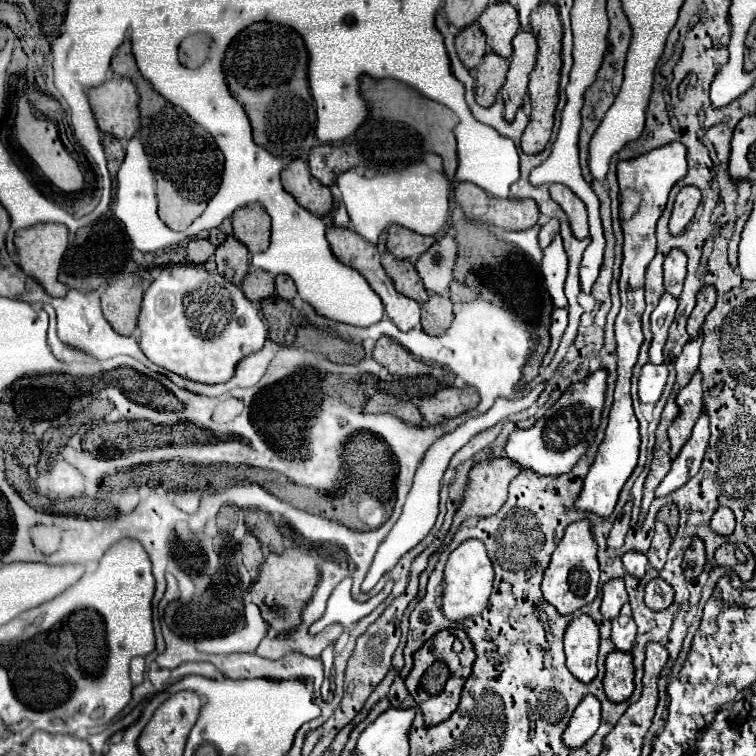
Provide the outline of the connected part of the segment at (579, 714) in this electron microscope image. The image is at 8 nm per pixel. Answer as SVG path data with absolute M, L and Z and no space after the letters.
M588 693L576 707L562 739L568 747L582 747L596 733L598 725L600 725L600 701Z

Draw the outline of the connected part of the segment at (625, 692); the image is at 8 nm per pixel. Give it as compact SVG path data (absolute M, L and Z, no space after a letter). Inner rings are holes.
M612 651L606 659L604 691L610 701L626 701L634 691L634 663L632 653Z

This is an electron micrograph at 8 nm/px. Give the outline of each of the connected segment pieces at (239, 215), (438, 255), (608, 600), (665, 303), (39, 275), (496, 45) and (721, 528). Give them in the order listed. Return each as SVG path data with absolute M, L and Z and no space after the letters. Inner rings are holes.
M242 207L232 215L234 237L248 247L248 251L260 253L270 245L270 217L264 209Z
M452 235L440 237L424 255L416 261L416 271L430 293L444 295L450 281L452 281L452 269L456 263L458 245Z
M610 579L606 585L604 585L604 597L602 597L602 615L606 619L614 619L622 605L628 601L628 593L624 589L624 579Z
M664 293L660 303L658 303L658 307L652 311L652 333L654 333L654 339L652 339L648 355L650 355L650 361L656 363L656 365L664 363L662 349L664 349L664 343L666 343L668 327L674 321L676 307L678 307L678 299L672 297L670 293Z
M48 223L48 225L32 225L28 229L20 229L16 231L14 237L14 245L18 249L18 263L22 267L22 271L30 277L34 277L48 295L52 297L64 297L68 293L68 287L64 287L58 281L58 267L60 267L60 259L66 251L68 245L68 229L60 223Z
M502 1L502 3L492 3L478 19L482 31L486 33L486 41L490 49L508 59L512 55L512 39L518 33L518 11Z
M718 507L712 515L710 527L720 535L732 535L732 531L734 531L734 513L728 507Z

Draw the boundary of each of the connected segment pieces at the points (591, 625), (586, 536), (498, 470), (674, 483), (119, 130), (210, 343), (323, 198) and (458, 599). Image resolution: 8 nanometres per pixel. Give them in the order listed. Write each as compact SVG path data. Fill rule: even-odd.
M580 615L568 623L568 629L564 633L566 667L582 683L590 683L598 673L598 645L598 625L590 615Z
M580 519L580 521L570 523L566 527L562 541L558 543L558 547L552 555L552 561L550 561L550 565L544 573L544 581L542 581L544 599L550 605L554 605L560 615L574 613L576 609L594 601L596 589L598 589L598 573L600 573L596 553L598 553L598 545L592 537L590 519Z
M508 457L476 463L470 471L466 499L454 515L454 521L452 521L446 541L452 539L452 535L460 527L460 523L466 521L468 517L494 515L506 501L508 485L518 473L520 473L520 467Z
M702 411L696 425L694 425L692 437L684 445L684 451L680 451L680 455L672 461L670 473L656 487L656 497L664 497L664 495L676 491L678 487L682 487L686 481L690 481L698 473L702 459L704 459L704 453L706 453L708 437L710 437L708 425L710 425L710 417L706 411Z
M110 79L88 89L88 99L102 133L110 133L120 141L132 139L140 129L138 95L128 79Z
M168 265L162 269L160 277L154 279L144 291L138 331L140 349L154 365L164 367L166 371L176 373L184 379L208 385L228 381L234 375L236 363L240 359L262 349L268 333L258 311L236 285L232 285L218 273L208 273L198 265Z
M294 159L282 171L282 185L298 201L300 207L314 213L316 217L326 217L332 211L334 201L330 189L312 177L306 161Z
M468 539L462 545L458 545L444 569L444 605L442 611L452 621L462 621L466 617L478 615L492 593L492 581L494 581L494 569L492 561L488 559L486 547L478 539Z

